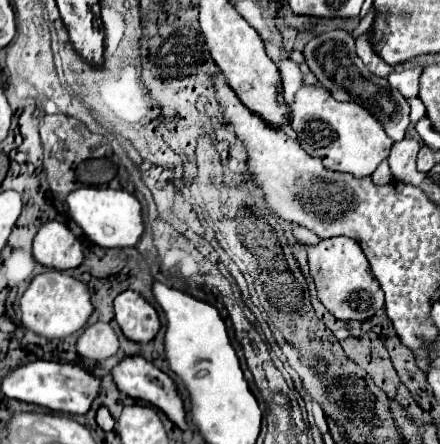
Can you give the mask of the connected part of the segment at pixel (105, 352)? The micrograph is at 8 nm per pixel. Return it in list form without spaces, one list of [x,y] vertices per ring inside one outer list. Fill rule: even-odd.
[[[108,323],[88,325],[76,341],[78,355],[84,359],[108,359],[118,351],[118,337]]]

